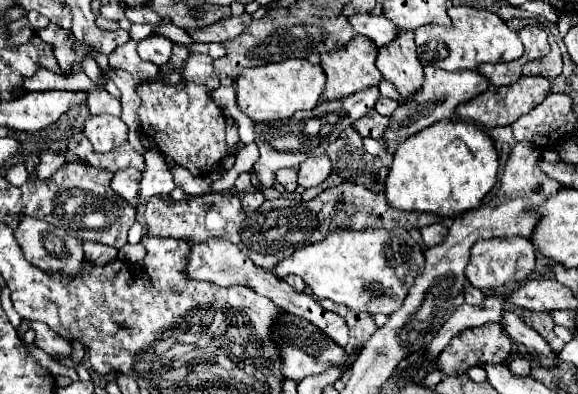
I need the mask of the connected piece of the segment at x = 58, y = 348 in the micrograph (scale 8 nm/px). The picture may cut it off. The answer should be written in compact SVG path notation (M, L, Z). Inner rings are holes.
M30 322L30 328L36 334L34 344L38 348L42 348L46 354L52 354L52 356L70 356L68 342L62 336L56 336L56 332L52 332L44 322Z

